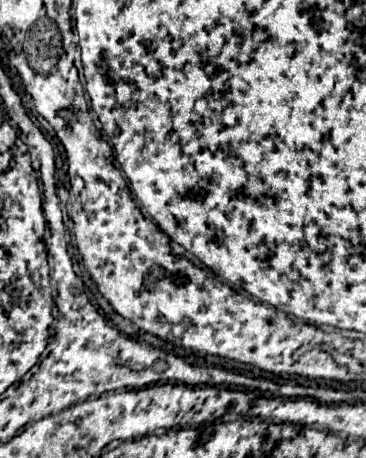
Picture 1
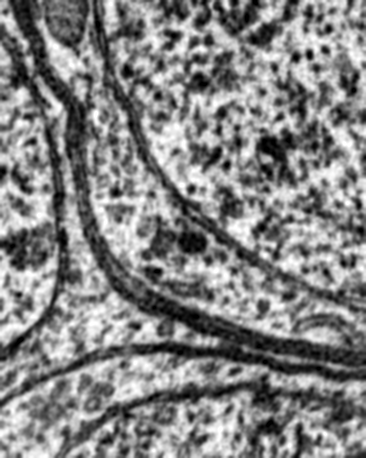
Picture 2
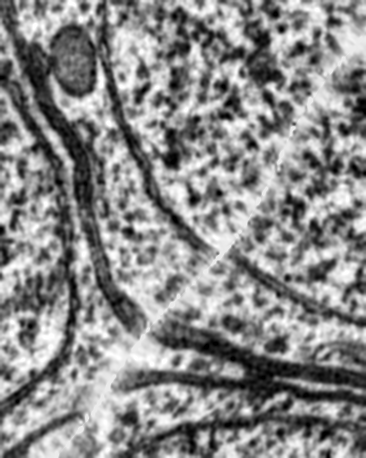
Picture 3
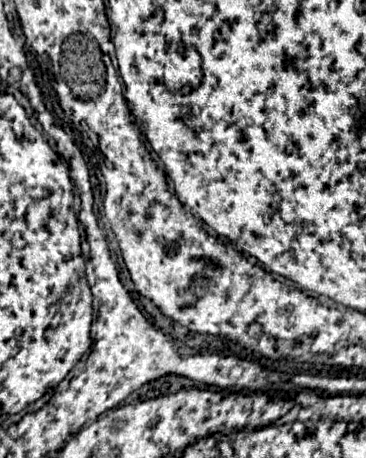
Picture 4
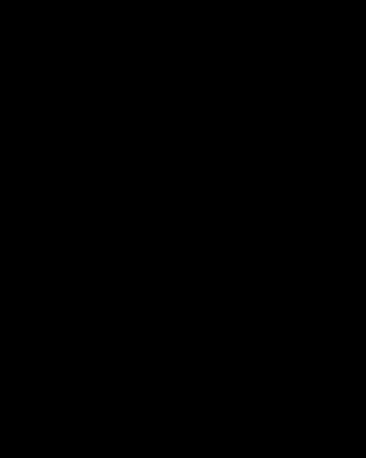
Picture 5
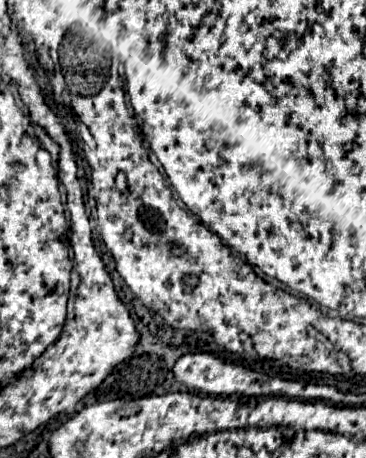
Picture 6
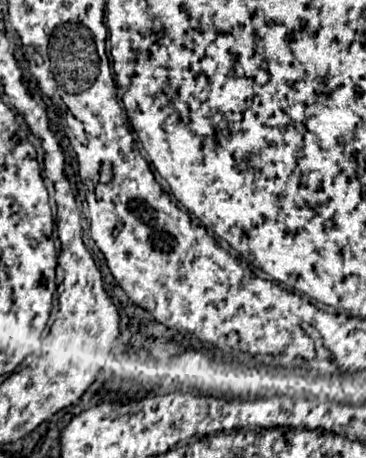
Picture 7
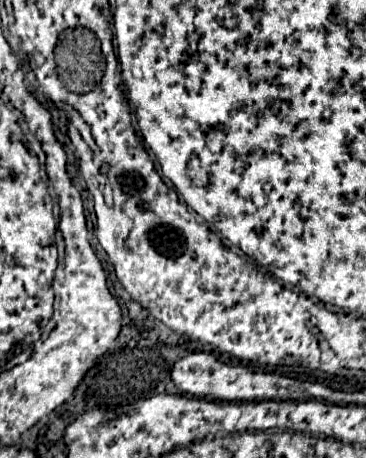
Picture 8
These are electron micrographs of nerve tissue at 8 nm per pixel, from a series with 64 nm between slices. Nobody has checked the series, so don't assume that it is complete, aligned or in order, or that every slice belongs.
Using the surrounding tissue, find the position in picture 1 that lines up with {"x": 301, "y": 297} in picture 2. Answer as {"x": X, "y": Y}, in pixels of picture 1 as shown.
{"x": 292, "y": 329}

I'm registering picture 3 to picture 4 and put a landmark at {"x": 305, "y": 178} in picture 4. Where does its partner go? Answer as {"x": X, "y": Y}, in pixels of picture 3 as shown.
{"x": 297, "y": 180}

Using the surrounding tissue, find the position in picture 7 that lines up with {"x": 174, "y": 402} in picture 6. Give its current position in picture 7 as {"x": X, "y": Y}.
{"x": 175, "y": 398}

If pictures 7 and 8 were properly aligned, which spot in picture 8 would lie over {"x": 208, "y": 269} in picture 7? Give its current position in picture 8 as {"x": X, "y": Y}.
{"x": 214, "y": 270}

